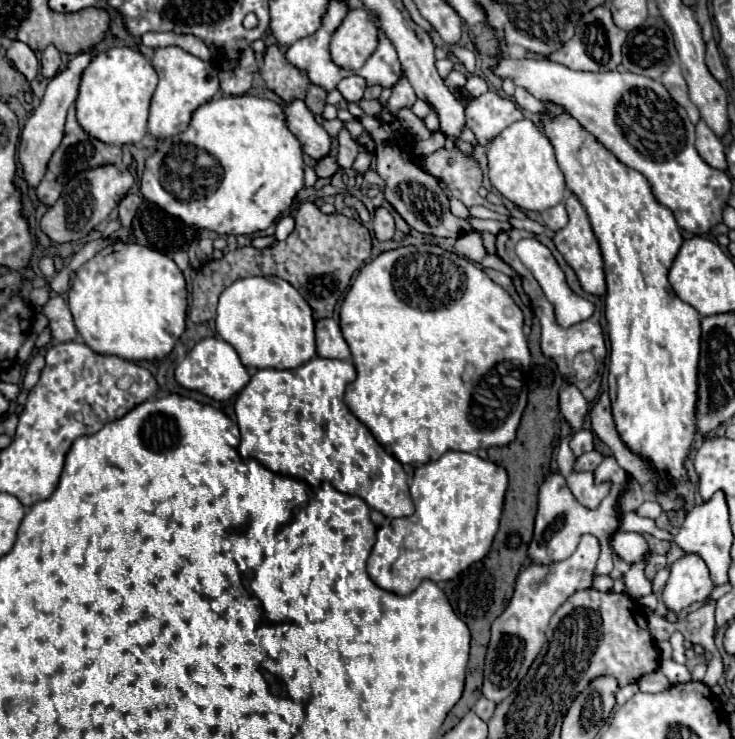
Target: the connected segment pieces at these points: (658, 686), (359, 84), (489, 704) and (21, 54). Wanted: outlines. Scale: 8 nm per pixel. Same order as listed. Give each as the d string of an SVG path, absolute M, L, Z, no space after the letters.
M660 670L650 672L650 674L644 674L636 684L638 684L638 688L642 692L662 692L662 690L666 690L670 686L668 678Z
M348 76L338 84L338 92L344 96L346 102L360 102L366 90L366 80L360 76Z
M480 698L478 702L476 702L476 706L474 706L474 712L482 718L482 720L490 720L492 718L492 714L494 714L494 708L496 708L496 704L492 702L492 700L488 700L488 698Z
M14 40L10 46L8 46L8 58L12 60L12 64L16 66L16 70L20 70L28 82L32 82L38 74L38 60L36 60L36 54L30 50L30 46L26 46L24 42L18 42Z

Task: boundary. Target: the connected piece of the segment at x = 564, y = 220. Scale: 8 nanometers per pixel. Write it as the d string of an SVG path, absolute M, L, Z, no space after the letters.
M556 204L548 210L542 212L542 220L544 220L544 226L552 232L558 232L560 228L564 228L568 224L568 214L566 214L566 206L564 204Z

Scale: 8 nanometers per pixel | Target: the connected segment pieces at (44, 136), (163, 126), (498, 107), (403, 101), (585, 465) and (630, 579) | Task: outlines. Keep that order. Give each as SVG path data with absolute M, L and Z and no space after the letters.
M88 50L88 52L80 52L76 56L72 56L66 64L66 68L62 72L58 72L46 92L44 92L44 98L40 100L40 106L38 110L32 112L32 116L28 118L24 130L22 130L22 146L20 146L20 162L24 166L24 176L28 180L28 184L32 186L38 186L40 178L44 176L44 168L52 156L52 152L58 148L62 136L64 136L64 122L66 122L66 112L68 108L74 104L76 96L78 96L78 86L80 86L80 78L82 78L82 72L86 70L86 66L90 64L90 60L94 58L94 52Z
M166 46L158 48L152 60L154 70L158 72L158 86L152 96L150 104L150 116L148 116L148 132L150 136L164 140L172 138L180 132L184 132L192 120L192 114L206 102L210 102L220 84L218 84L218 72L212 62L204 62L190 52L184 52L178 46Z
M494 90L472 98L466 106L468 128L474 133L478 144L490 144L508 124L524 118L522 110L510 98L500 96Z
M402 78L400 84L396 84L396 86L392 88L392 96L390 96L390 100L388 100L388 108L390 108L392 114L396 114L402 106L412 106L414 100L416 100L416 94L414 94L412 86L408 84L406 78Z
M598 450L586 452L576 460L576 470L594 470L602 460L604 460L604 456Z
M648 550L646 554L644 554L644 560L640 560L640 562L636 562L636 564L632 564L630 566L630 570L624 574L624 584L626 584L626 592L630 594L630 596L634 596L636 600L640 600L642 596L648 596L648 594L652 594L652 584L650 584L650 580L646 578L646 574L644 574L644 568L646 568L646 564L648 564L648 558L652 556L652 550Z

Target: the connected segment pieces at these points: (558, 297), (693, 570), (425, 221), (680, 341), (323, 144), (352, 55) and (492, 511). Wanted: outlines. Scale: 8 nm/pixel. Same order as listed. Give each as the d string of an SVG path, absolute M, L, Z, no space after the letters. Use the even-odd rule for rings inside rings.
M534 260L534 276L544 290L548 302L554 306L556 322L562 328L568 328L572 324L578 324L582 320L588 320L594 312L594 304L586 298L576 296L564 278L564 272L560 270L558 262L554 260Z
M682 556L670 568L670 578L662 592L662 602L668 612L678 614L694 602L702 602L714 590L708 568L698 556Z
M348 104L348 112L350 112L354 118L358 118L358 120L362 122L362 126L368 130L368 134L374 138L374 142L376 142L376 160L378 160L376 170L378 170L378 174L380 174L380 176L384 178L384 182L386 182L386 186L384 186L386 200L394 206L394 210L396 210L414 230L418 230L418 232L422 232L422 234L446 236L446 238L458 238L458 236L462 236L462 234L474 230L466 220L454 216L454 214L448 210L448 196L442 192L442 188L438 186L438 180L436 180L434 176L426 174L426 172L424 172L420 166L416 166L412 160L404 160L404 158L400 156L400 152L398 152L398 146L394 146L394 144L390 144L390 142L378 138L378 136L388 136L388 134L384 132L384 128L380 126L380 122L378 122L374 116L366 114L358 104Z
M544 102L544 108L546 112L544 114L538 114L538 124L540 124L540 130L546 134L546 138L550 140L550 144L554 146L556 150L556 158L558 158L558 164L564 172L564 178L566 178L566 188L582 202L582 206L586 208L588 216L590 216L590 224L592 224L592 230L600 242L600 250L602 250L602 256L604 256L604 272L606 272L606 286L608 286L608 292L606 292L606 320L608 320L608 334L610 334L610 366L608 366L608 382L610 382L610 400L612 400L612 414L614 414L614 422L616 422L616 430L620 432L620 438L640 456L644 456L648 462L652 462L652 466L656 470L662 470L666 472L670 478L686 478L686 458L688 458L688 448L694 444L694 438L696 438L696 430L694 430L694 404L696 404L696 360L698 360L698 354L700 354L700 314L690 306L690 304L684 304L676 294L674 290L670 288L670 282L668 282L668 270L672 266L672 260L678 252L678 248L682 246L682 234L678 230L678 224L672 216L672 212L668 212L668 208L664 208L662 204L656 202L656 198L652 196L652 190L650 190L650 184L648 180L634 168L628 168L626 164L622 164L608 148L604 148L586 128L580 126L580 122L576 118L572 118L564 106L560 104L554 104L554 102Z
M294 100L292 104L286 104L286 124L300 140L306 156L318 162L330 154L332 148L330 134L316 124L314 114L306 108L302 100Z
M364 8L350 10L342 24L336 28L336 32L332 34L330 54L338 66L346 70L358 70L374 52L376 44L378 44L376 26L368 18L366 10ZM344 24L350 24L350 28L346 28L346 34Z
M446 452L438 460L418 466L409 487L415 506L412 518L394 518L378 528L378 538L368 558L368 576L372 578L372 582L382 590L394 594L410 594L420 586L422 580L452 580L470 564L482 560L488 554L494 534L498 530L506 486L506 470L490 460L478 458L476 454Z

